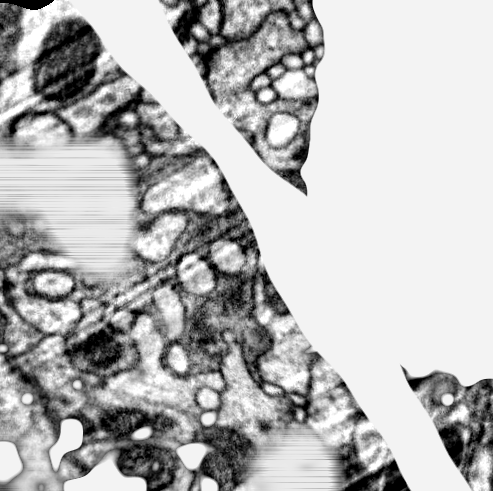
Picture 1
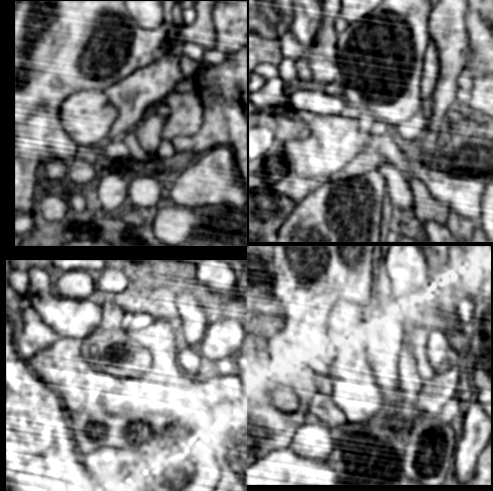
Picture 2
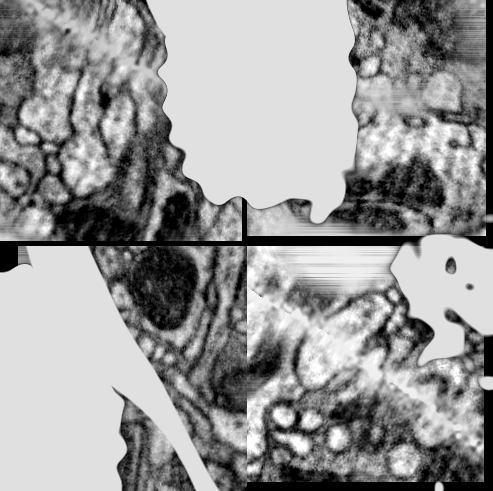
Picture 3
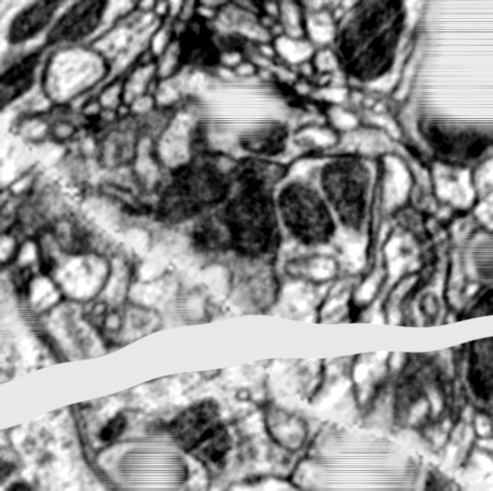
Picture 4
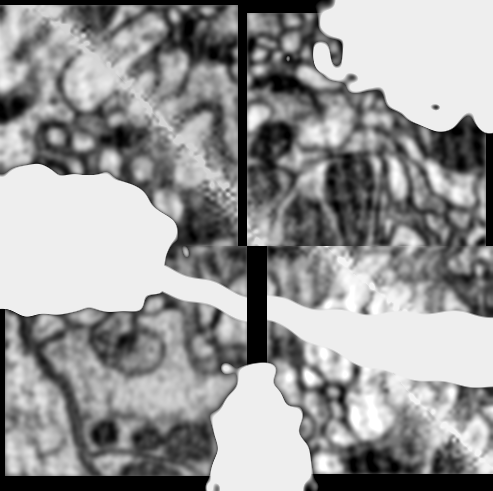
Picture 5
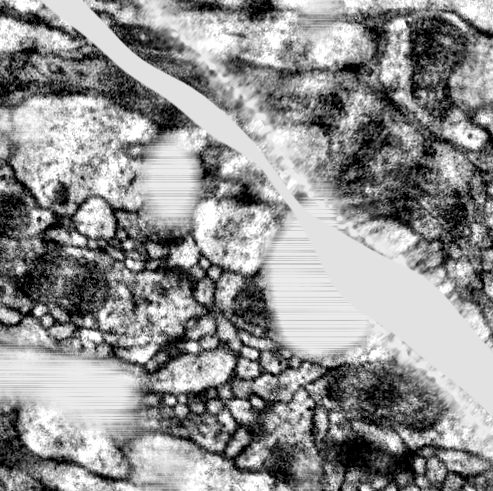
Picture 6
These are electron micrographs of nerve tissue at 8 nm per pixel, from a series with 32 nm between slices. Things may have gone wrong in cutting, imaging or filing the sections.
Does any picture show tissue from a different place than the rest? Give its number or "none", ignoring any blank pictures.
6

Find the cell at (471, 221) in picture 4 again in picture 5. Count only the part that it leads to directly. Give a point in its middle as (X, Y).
(461, 219)

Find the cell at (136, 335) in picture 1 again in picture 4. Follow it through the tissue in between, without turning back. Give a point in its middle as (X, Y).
(116, 412)

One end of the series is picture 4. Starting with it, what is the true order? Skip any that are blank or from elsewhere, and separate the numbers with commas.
4, 3, 5, 2, 1

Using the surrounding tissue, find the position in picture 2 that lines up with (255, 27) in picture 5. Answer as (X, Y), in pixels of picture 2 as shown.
(254, 57)

